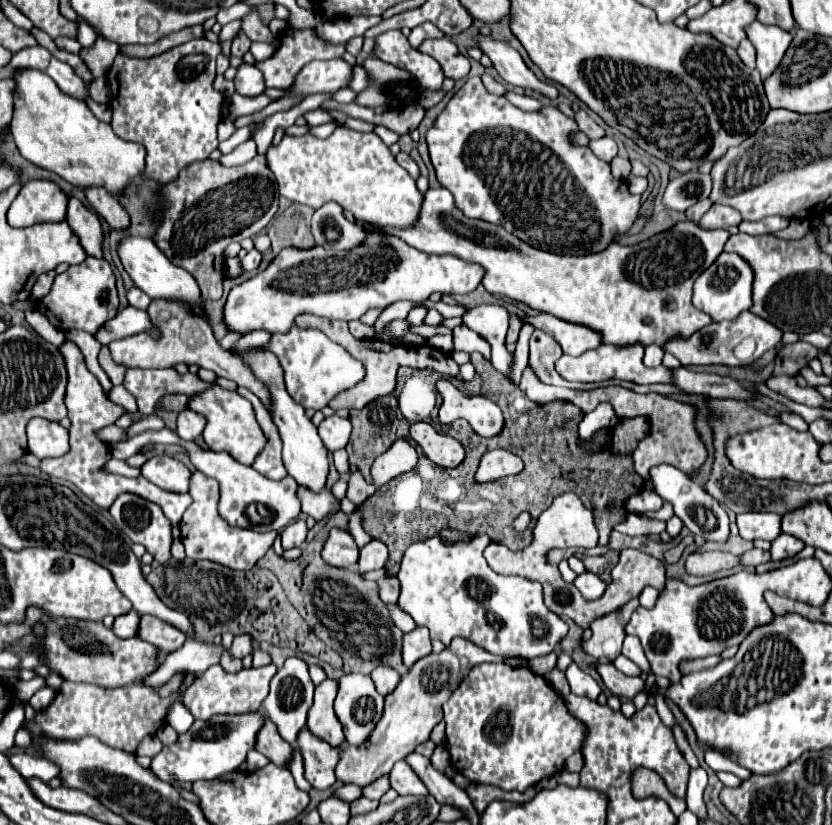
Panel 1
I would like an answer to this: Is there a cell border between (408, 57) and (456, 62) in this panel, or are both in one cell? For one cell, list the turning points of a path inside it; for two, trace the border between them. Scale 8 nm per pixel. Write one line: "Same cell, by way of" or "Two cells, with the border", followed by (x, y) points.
Two cells, with the border (418, 49), (439, 62), (444, 70), (445, 79)

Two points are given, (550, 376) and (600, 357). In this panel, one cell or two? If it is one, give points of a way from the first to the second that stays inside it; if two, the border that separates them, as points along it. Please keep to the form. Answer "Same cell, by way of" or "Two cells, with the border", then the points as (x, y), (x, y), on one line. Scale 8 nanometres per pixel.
Two cells, with the border (564, 353), (555, 363), (555, 369), (558, 372), (558, 375), (561, 378), (564, 378), (566, 381), (575, 383), (585, 383), (587, 385)

